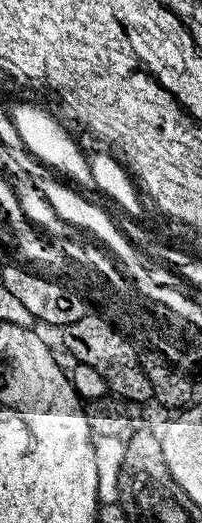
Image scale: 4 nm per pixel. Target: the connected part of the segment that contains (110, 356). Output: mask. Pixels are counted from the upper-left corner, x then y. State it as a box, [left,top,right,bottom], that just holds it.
[61,312,152,404]

